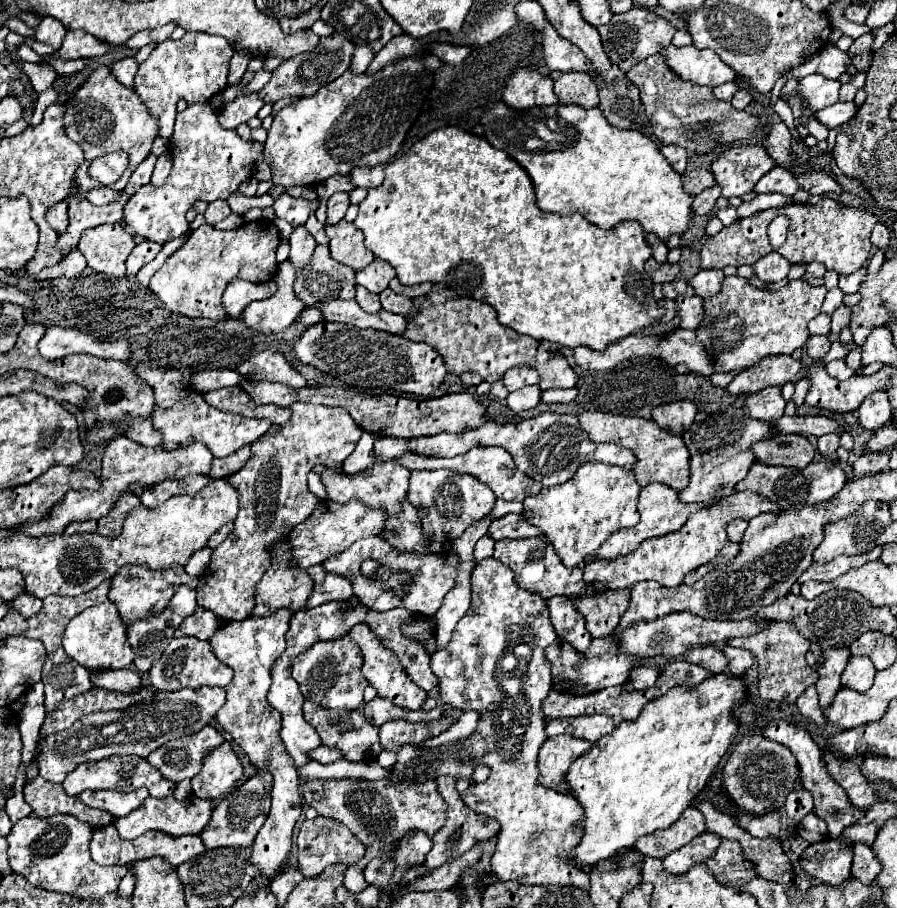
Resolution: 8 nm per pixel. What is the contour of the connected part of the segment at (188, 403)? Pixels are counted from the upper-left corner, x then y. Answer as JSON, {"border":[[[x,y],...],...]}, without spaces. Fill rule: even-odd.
{"border":[[[190,392],[184,400],[180,400],[172,408],[156,406],[152,412],[152,424],[154,424],[156,432],[162,436],[160,448],[176,450],[176,448],[186,448],[188,444],[194,444],[194,442],[202,442],[208,446],[208,450],[214,454],[214,458],[226,458],[226,456],[234,454],[238,448],[256,442],[272,426],[272,422],[268,422],[268,420],[220,412],[220,410],[208,406],[206,400],[202,398],[202,394],[198,394],[198,392]]]}

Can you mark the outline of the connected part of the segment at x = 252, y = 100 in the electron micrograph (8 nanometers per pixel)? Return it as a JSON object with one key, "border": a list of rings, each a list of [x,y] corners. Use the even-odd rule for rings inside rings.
{"border":[[[246,94],[230,102],[220,116],[222,128],[236,128],[242,122],[248,122],[252,116],[258,114],[258,110],[264,106],[264,102],[258,98],[258,94]]]}

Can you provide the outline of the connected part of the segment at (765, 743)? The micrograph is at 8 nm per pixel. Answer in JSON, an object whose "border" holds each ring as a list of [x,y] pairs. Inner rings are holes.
{"border":[[[744,736],[736,748],[728,754],[728,760],[722,768],[722,786],[728,790],[736,806],[762,816],[766,810],[778,808],[784,804],[788,792],[794,786],[798,776],[798,762],[792,752],[778,742],[768,740],[766,736]]]}

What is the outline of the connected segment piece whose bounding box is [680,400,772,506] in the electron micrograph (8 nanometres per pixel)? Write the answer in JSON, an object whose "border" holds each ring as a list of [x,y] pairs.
{"border":[[[736,400],[726,410],[718,414],[710,414],[704,420],[694,422],[682,438],[686,440],[686,446],[690,450],[690,484],[680,492],[680,500],[684,502],[706,502],[708,506],[714,504],[712,498],[716,496],[728,496],[734,492],[734,484],[740,482],[748,468],[754,462],[754,456],[750,452],[750,444],[756,440],[764,440],[772,436],[770,422],[752,420],[748,412],[744,412],[742,402]]]}

